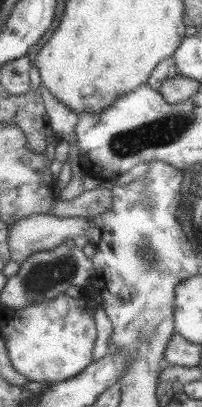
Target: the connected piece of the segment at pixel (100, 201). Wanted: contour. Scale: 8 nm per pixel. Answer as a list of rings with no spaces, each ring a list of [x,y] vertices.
[[[98,185],[94,189],[84,190],[70,201],[54,199],[49,213],[56,217],[93,218],[104,214],[111,201],[111,190]]]

